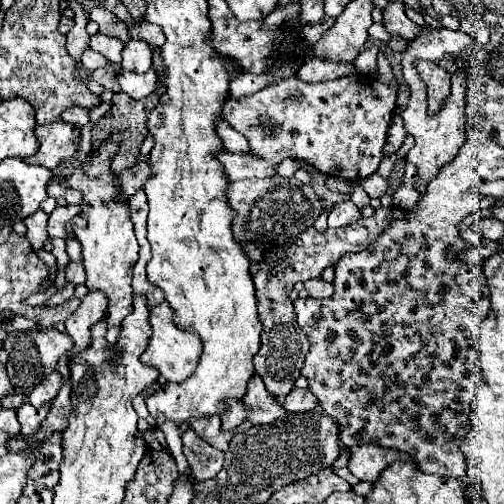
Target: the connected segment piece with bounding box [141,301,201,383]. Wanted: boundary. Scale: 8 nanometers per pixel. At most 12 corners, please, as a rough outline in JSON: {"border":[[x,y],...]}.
{"border":[[167,301],[151,311],[141,361],[165,381],[196,369],[199,339],[177,329]]}

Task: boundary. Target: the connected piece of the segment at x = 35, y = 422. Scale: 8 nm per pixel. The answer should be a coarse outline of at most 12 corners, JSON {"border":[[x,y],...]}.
{"border":[[49,405],[17,409],[21,435],[27,437],[47,417]]}

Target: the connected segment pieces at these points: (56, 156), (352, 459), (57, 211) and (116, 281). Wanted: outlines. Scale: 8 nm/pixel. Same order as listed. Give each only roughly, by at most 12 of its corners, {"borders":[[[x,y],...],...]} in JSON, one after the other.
{"borders":[[[55,121],[35,129],[39,149],[25,161],[55,169],[77,149],[81,129]],[[355,445],[349,471],[375,483],[393,461],[411,461],[397,449]],[[75,205],[55,207],[49,215],[49,237],[67,237],[67,221],[79,213]],[[121,135],[67,181],[83,193],[85,287],[107,297],[107,343],[133,311],[139,243],[109,171]]]}

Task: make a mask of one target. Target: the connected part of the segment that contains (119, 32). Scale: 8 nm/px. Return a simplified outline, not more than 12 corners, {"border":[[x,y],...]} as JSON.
{"border":[[93,7],[89,17],[99,33],[131,41],[127,25],[111,11]]}

